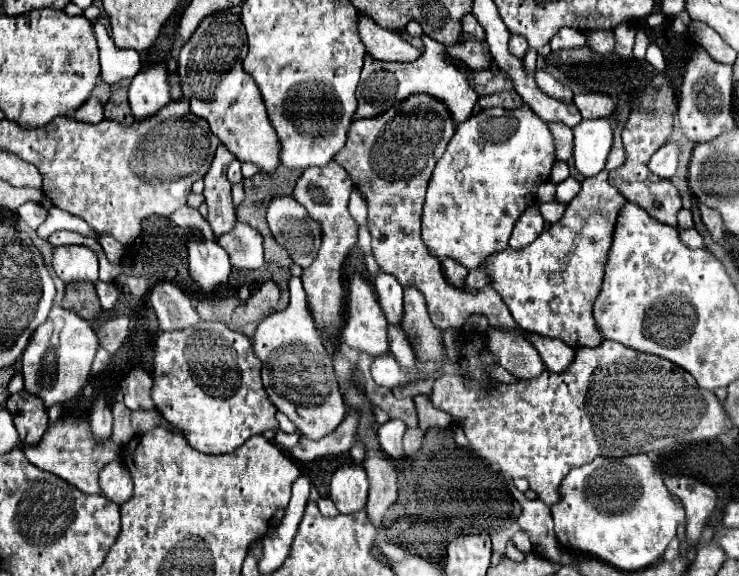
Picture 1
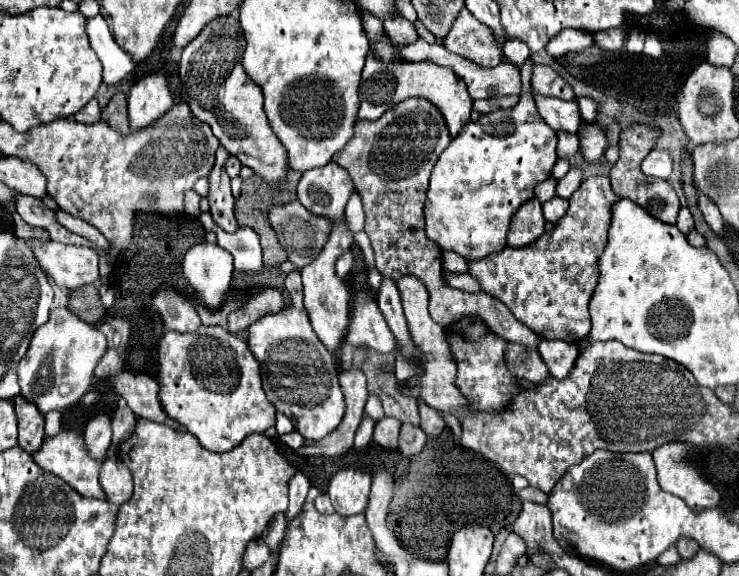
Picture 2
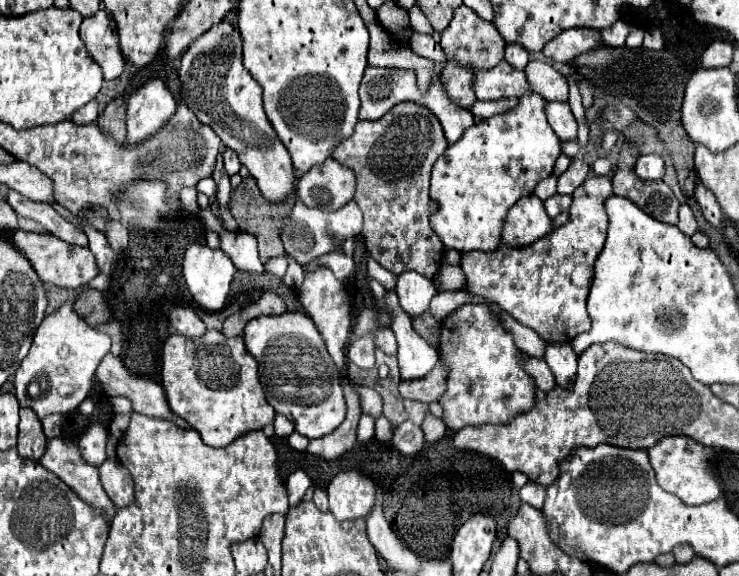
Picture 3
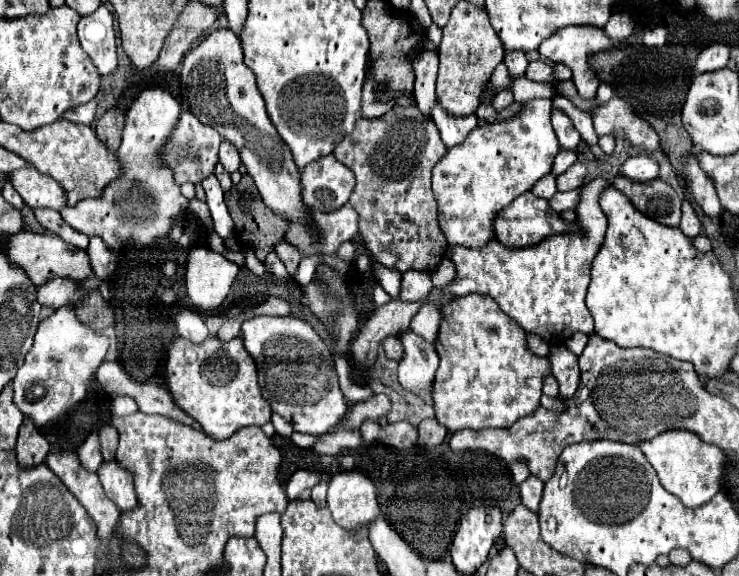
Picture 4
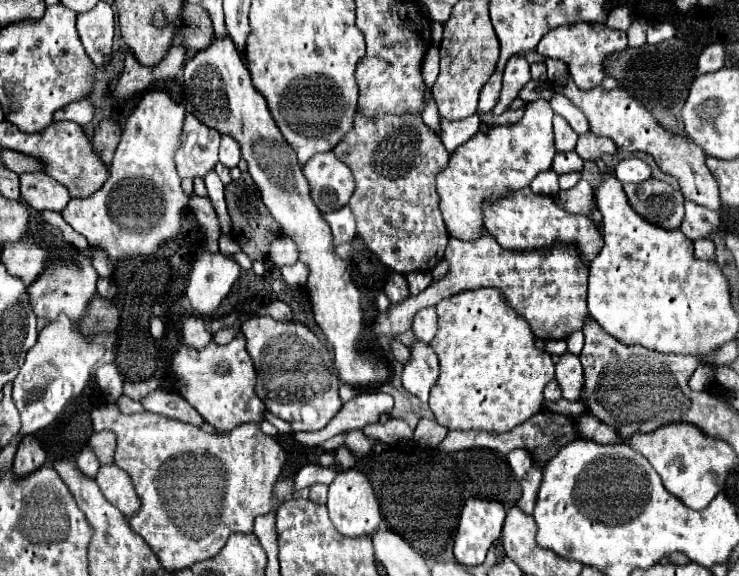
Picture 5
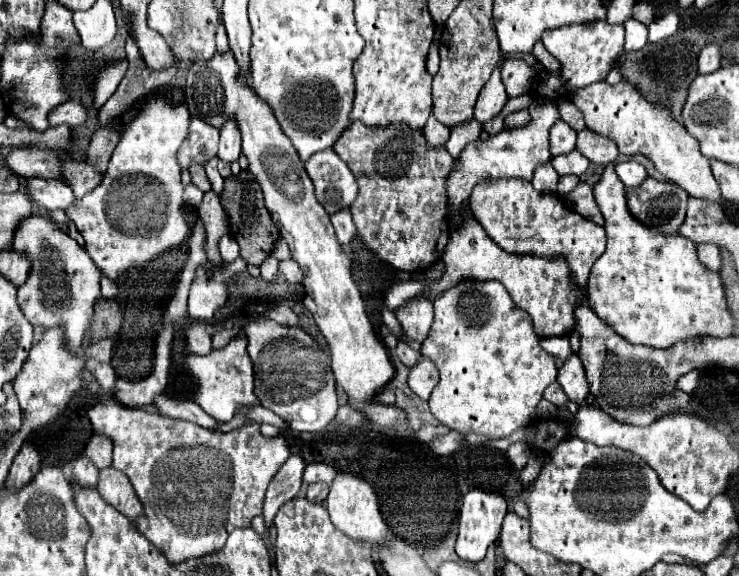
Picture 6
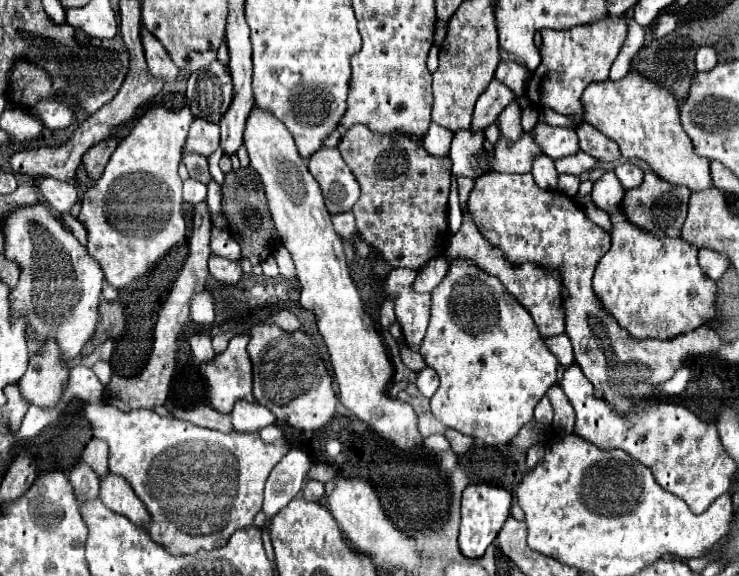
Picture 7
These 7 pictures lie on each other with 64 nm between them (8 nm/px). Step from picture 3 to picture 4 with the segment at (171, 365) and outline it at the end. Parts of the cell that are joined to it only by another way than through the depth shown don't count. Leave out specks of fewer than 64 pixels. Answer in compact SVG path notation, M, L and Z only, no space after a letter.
M210 336L204 344L174 338L168 348L166 378L176 404L192 414L204 432L216 440L232 436L238 428L270 422L270 404L260 394L256 364L248 356L240 336L230 342L220 342L216 336Z

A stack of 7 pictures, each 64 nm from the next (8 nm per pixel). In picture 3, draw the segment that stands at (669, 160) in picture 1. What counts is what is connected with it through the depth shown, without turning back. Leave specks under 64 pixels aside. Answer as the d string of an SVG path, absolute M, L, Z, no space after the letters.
M656 154L638 156L638 160L634 162L634 174L642 180L660 180L664 176L664 162Z

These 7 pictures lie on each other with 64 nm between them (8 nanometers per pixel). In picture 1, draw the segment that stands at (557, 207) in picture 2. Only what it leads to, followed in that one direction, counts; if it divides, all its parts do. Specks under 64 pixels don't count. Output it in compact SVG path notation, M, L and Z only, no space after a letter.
M540 202L540 214L546 222L558 222L562 216L564 216L564 210L566 210L566 204L562 202Z

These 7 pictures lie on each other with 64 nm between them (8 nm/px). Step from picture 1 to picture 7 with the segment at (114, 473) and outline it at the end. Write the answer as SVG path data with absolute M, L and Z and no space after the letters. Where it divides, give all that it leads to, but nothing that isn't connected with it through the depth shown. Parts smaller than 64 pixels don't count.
M108 474L100 482L100 500L114 512L126 516L136 526L150 522L150 512L140 502L140 498L134 494L130 484L116 474Z

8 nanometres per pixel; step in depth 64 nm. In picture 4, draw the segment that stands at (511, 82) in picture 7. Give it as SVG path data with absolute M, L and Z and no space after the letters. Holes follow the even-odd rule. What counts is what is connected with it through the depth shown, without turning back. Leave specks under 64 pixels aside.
M510 52L510 54L504 58L504 64L506 64L508 74L510 74L512 78L524 76L524 74L526 74L526 68L528 68L528 60L526 60L524 52ZM504 88L502 92L498 92L498 94L494 96L494 100L492 100L492 106L496 108L496 112L500 112L502 108L510 106L512 102L514 102L514 96L512 96L512 92L510 92L508 88Z

